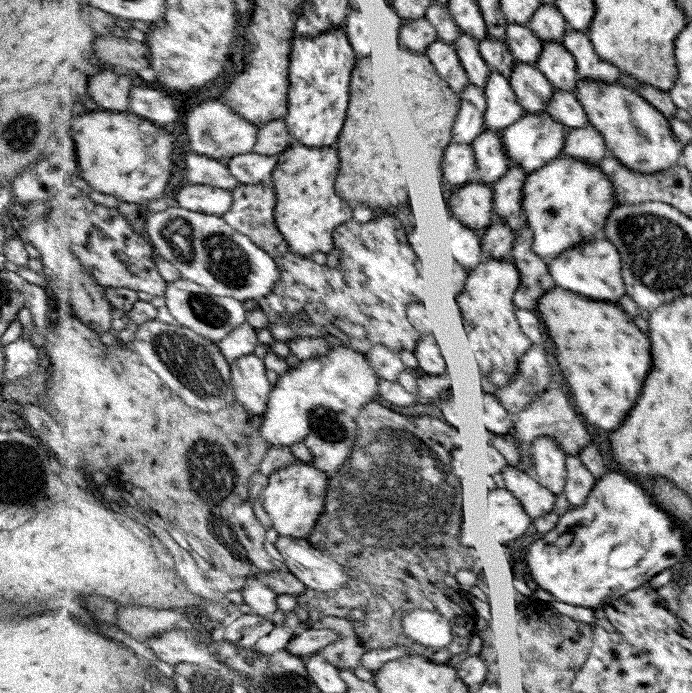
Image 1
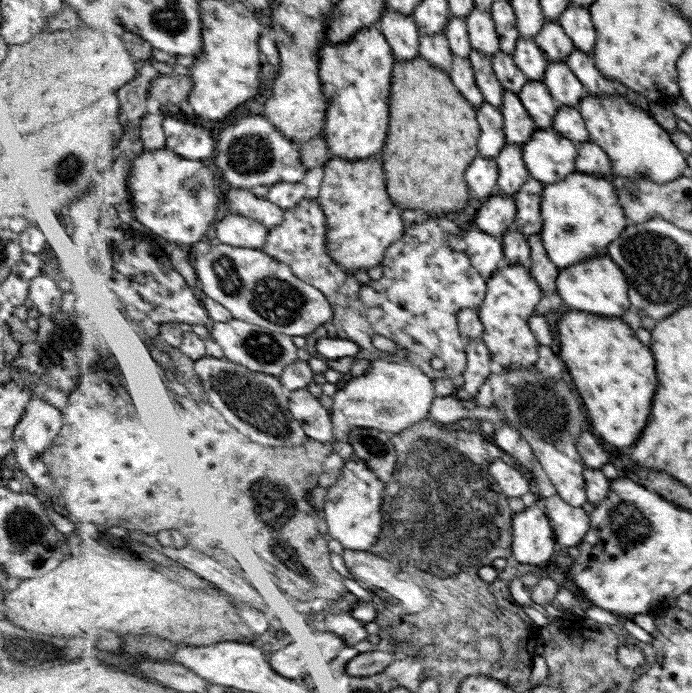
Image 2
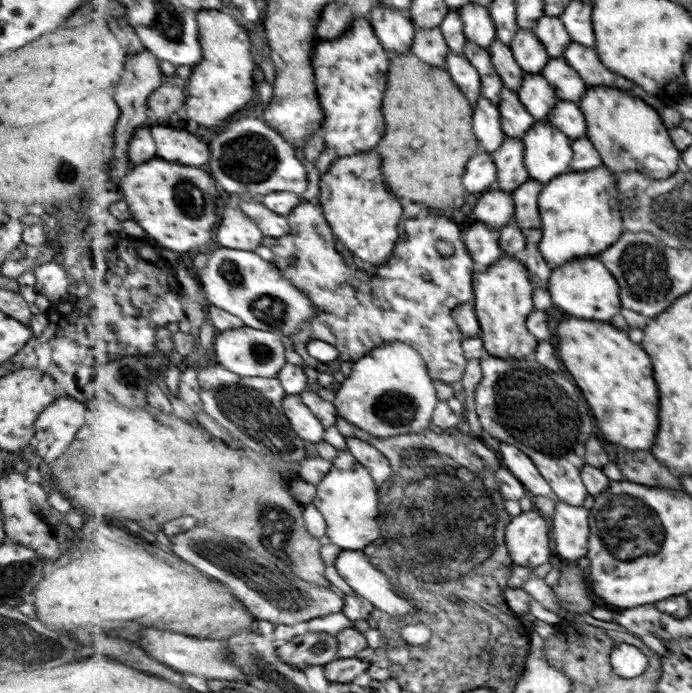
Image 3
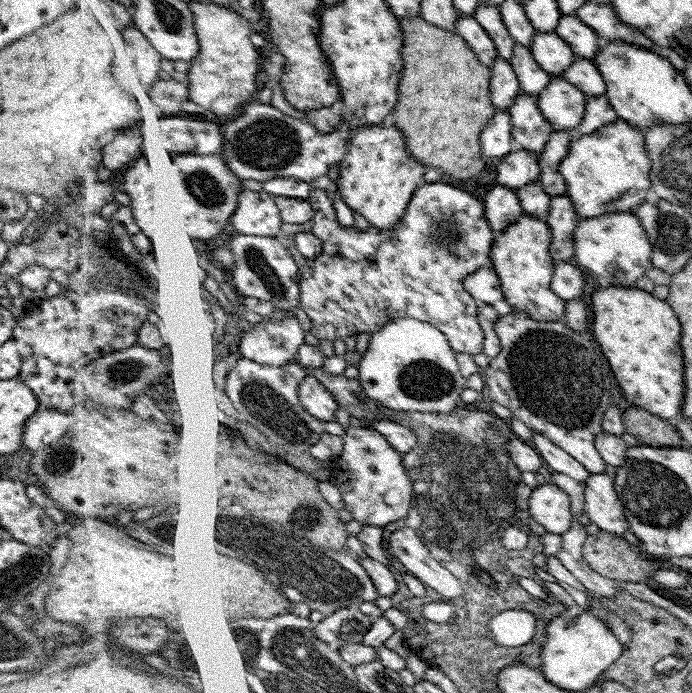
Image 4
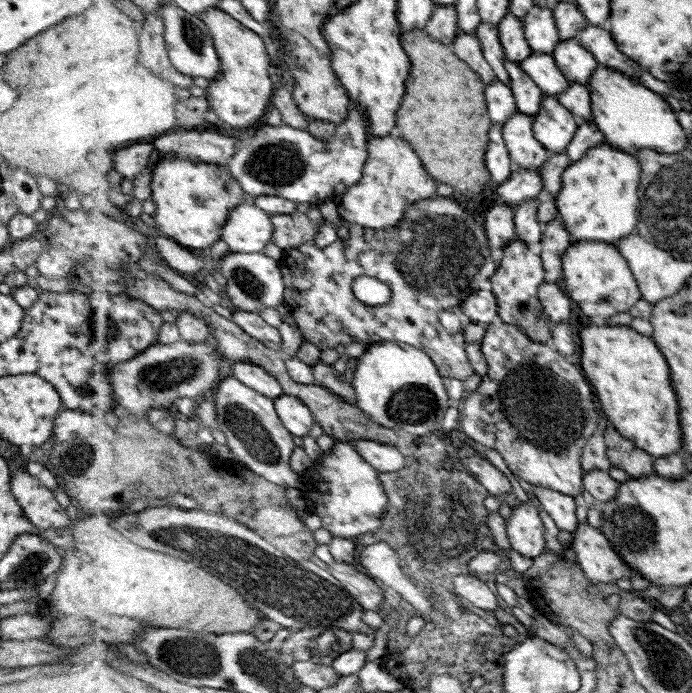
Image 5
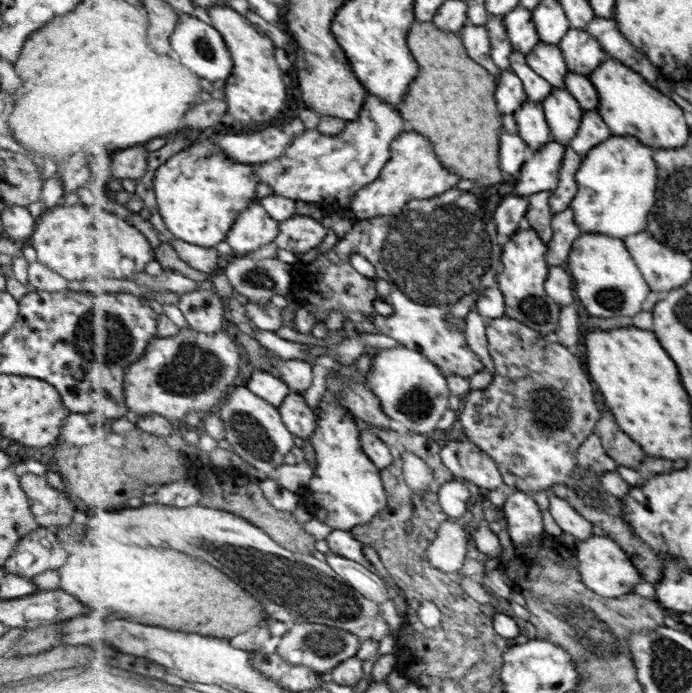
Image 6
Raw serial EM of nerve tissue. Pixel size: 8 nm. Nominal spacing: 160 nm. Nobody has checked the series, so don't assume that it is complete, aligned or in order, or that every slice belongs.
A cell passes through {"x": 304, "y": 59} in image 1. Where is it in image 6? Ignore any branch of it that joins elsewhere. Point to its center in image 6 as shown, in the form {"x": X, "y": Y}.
{"x": 375, "y": 29}

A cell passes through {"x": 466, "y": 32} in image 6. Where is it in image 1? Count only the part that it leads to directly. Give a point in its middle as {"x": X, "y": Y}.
{"x": 443, "y": 56}

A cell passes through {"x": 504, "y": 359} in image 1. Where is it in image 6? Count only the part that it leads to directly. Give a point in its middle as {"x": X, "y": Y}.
{"x": 523, "y": 282}

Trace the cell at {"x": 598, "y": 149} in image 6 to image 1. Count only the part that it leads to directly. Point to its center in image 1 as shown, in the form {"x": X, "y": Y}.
{"x": 568, "y": 200}

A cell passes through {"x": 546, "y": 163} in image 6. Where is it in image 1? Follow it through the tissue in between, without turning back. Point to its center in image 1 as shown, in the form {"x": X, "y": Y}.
{"x": 474, "y": 203}

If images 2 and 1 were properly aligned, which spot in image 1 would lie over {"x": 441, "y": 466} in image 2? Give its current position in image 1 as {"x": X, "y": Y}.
{"x": 403, "y": 450}

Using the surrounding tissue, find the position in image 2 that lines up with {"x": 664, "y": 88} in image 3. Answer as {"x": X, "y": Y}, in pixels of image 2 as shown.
{"x": 668, "y": 86}

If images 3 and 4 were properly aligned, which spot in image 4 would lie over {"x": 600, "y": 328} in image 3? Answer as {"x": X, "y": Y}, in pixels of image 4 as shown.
{"x": 622, "y": 293}

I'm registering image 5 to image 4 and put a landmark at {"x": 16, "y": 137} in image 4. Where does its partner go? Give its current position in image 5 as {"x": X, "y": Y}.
{"x": 27, "y": 136}

